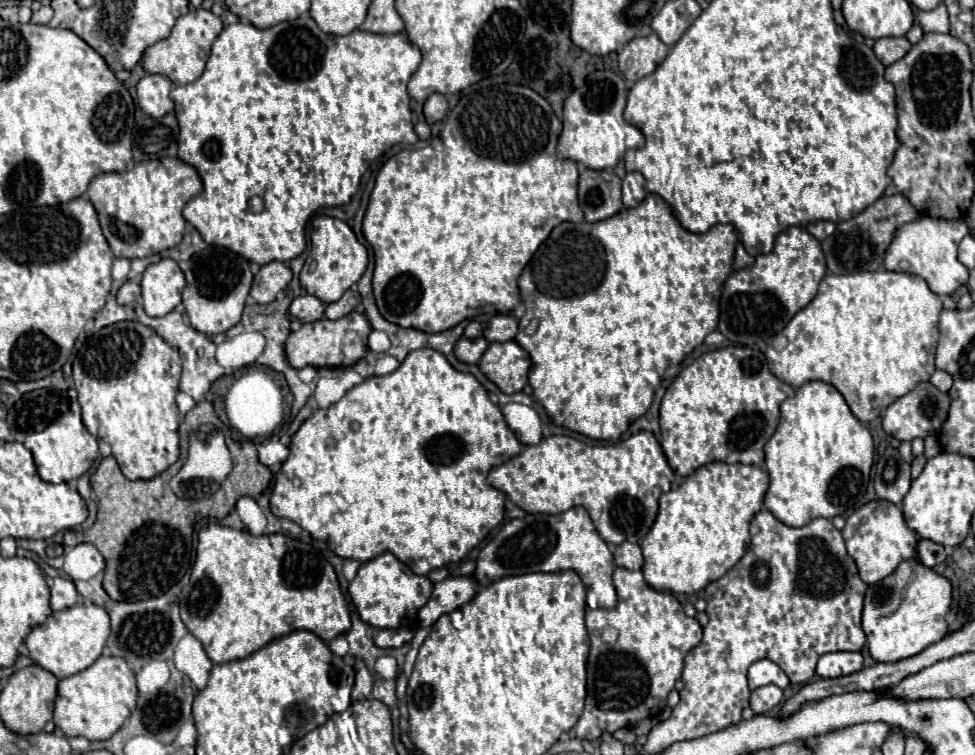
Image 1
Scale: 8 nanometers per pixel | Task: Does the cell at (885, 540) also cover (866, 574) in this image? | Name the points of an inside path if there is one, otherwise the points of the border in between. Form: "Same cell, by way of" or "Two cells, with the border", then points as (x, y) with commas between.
Same cell, by way of (879, 561)

